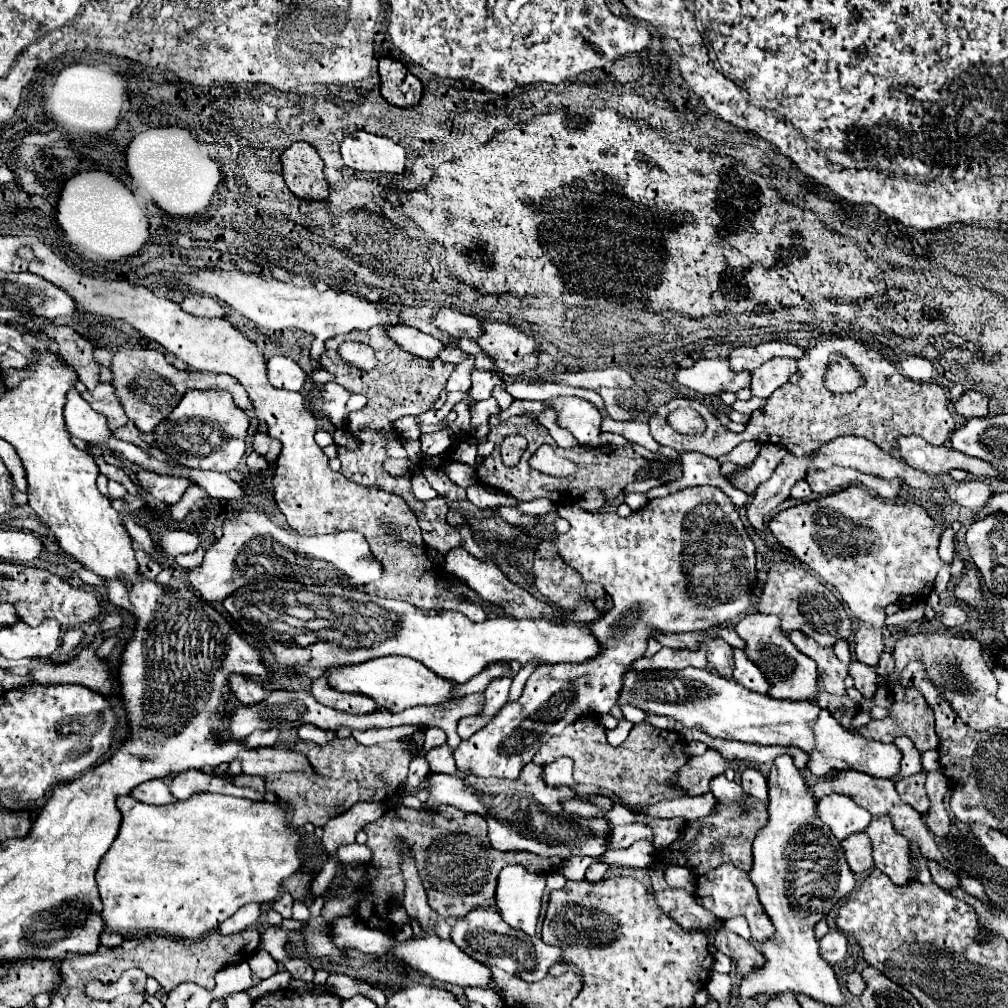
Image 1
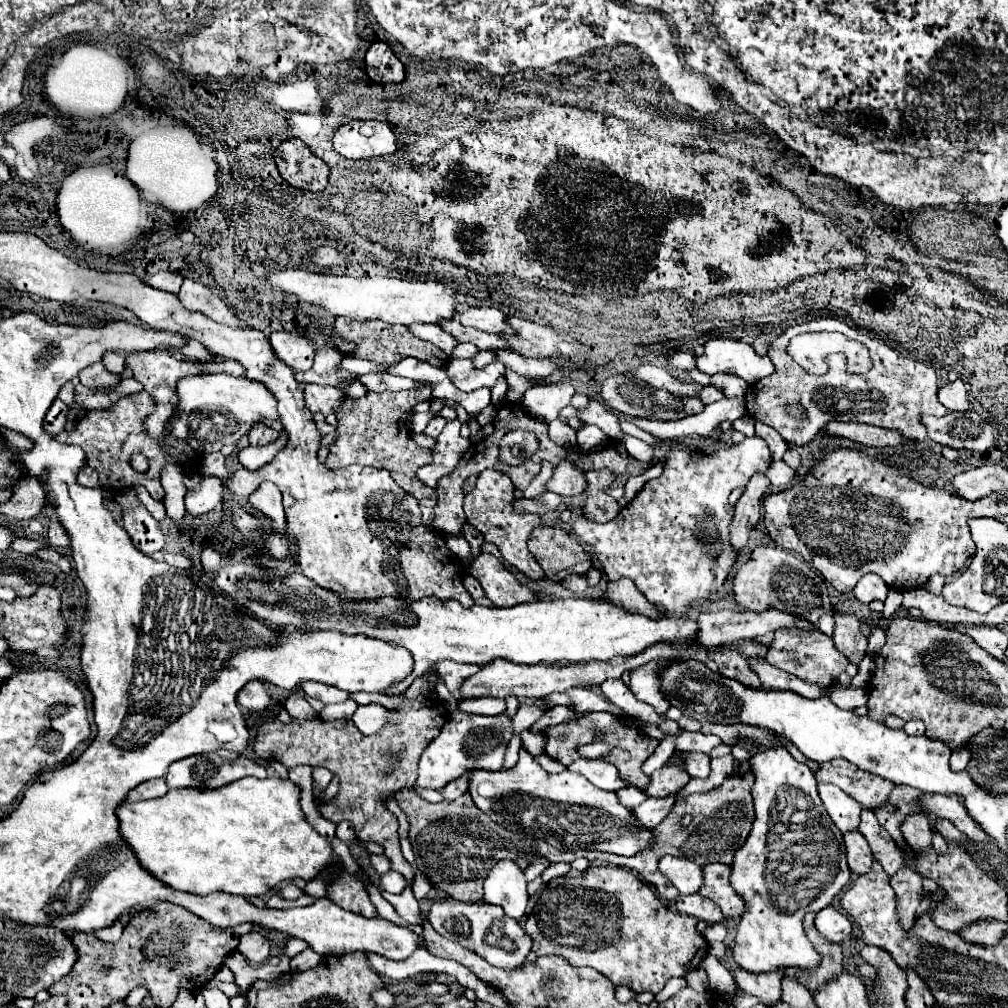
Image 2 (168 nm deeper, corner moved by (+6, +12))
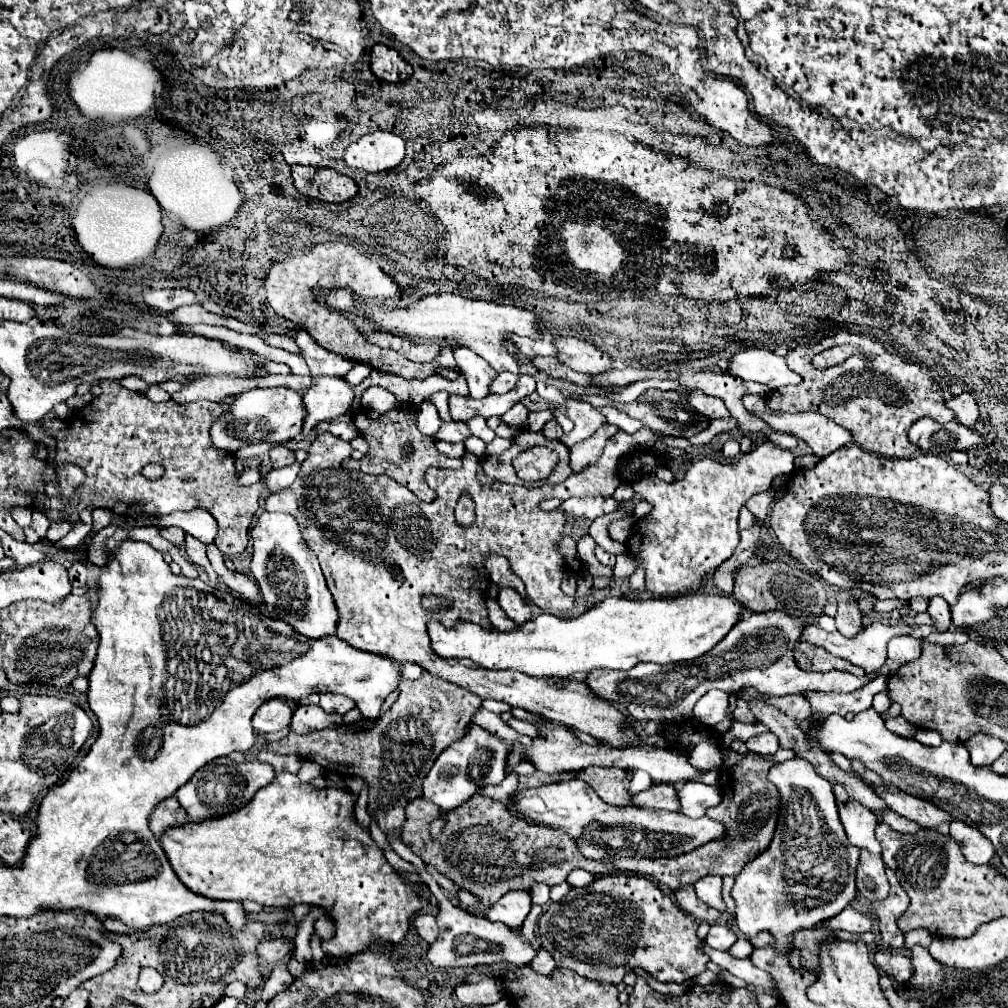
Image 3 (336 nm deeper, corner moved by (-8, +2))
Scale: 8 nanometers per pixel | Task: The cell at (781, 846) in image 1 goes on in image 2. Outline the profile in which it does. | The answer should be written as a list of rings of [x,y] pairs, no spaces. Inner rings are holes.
[[[786,748],[760,750],[750,758],[750,766],[756,776],[752,786],[756,820],[746,844],[738,848],[734,856],[730,874],[730,886],[746,904],[746,912],[736,924],[734,960],[748,972],[770,972],[786,966],[814,968],[820,964],[820,954],[808,942],[802,928],[802,918],[808,912],[820,912],[822,908],[830,906],[834,896],[850,882],[842,832],[834,828],[834,822],[830,816],[826,816],[826,808],[822,808],[814,772],[806,764],[796,762]]]

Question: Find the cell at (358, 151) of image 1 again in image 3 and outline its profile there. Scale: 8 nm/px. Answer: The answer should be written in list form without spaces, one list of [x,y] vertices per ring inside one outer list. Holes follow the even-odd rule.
[[[388,130],[372,132],[346,148],[344,162],[364,172],[380,172],[396,168],[406,156],[406,142]]]

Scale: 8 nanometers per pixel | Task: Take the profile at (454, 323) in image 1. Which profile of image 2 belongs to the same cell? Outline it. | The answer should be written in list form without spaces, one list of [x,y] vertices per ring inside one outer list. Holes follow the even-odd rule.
[[[468,308],[462,314],[458,314],[458,320],[464,326],[472,326],[484,332],[494,332],[494,334],[510,334],[514,336],[514,328],[506,322],[506,316],[496,310],[496,308]]]

